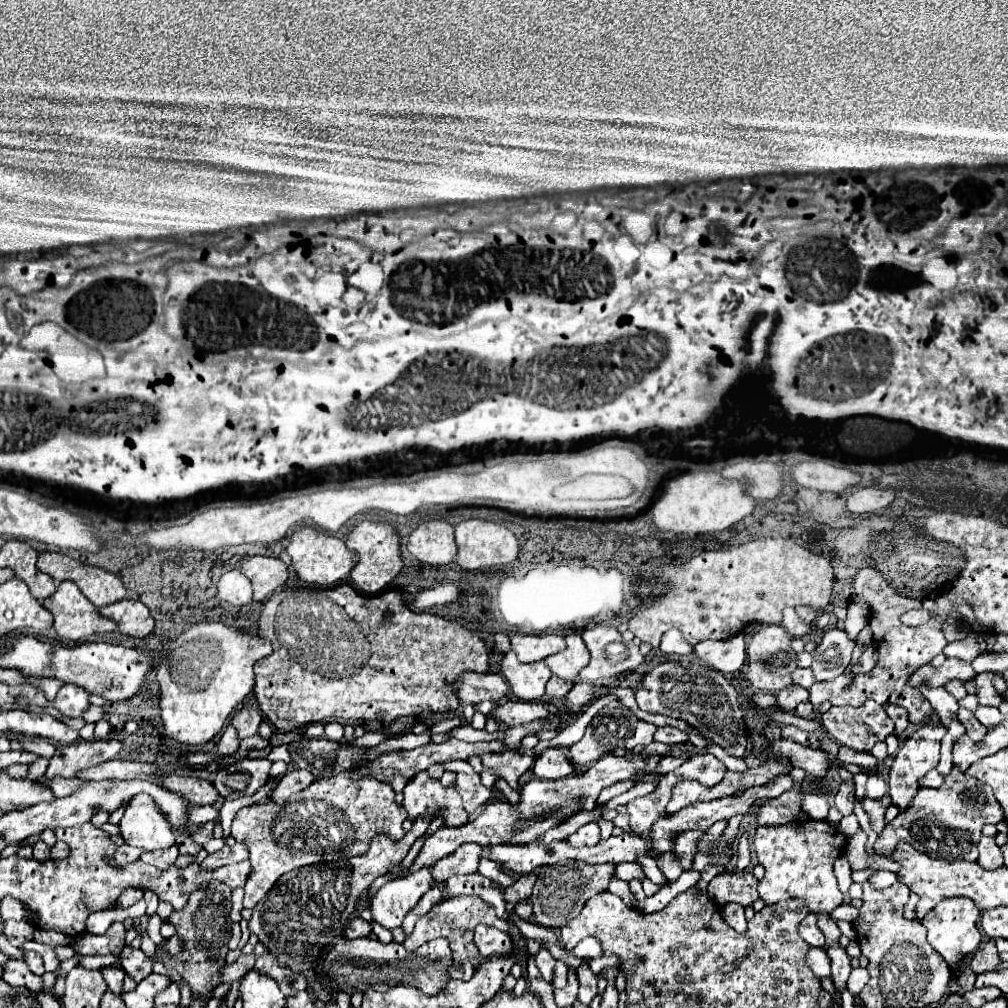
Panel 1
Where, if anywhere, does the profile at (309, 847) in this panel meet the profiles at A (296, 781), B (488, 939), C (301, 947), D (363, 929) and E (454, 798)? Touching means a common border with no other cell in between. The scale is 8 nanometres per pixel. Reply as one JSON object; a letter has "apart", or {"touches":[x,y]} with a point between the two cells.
{"A":{"touches":[292,795]},"B":"apart","C":{"touches":[331,862]},"D":"apart","E":{"touches":[405,810]}}

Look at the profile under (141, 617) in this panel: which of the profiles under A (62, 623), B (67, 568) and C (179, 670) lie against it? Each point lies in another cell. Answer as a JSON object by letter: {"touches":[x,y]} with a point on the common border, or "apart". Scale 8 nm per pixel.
{"A":{"touches":[109,618]},"B":{"touches":[112,603]},"C":"apart"}

